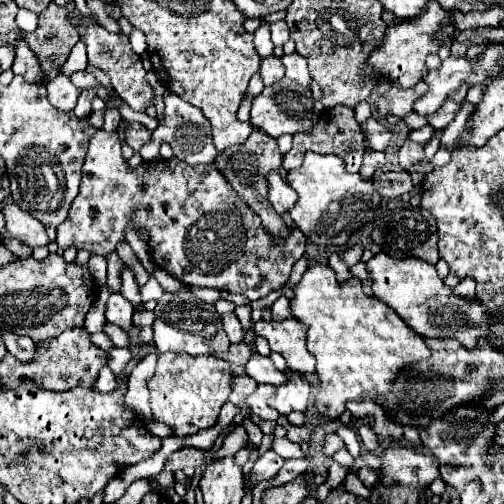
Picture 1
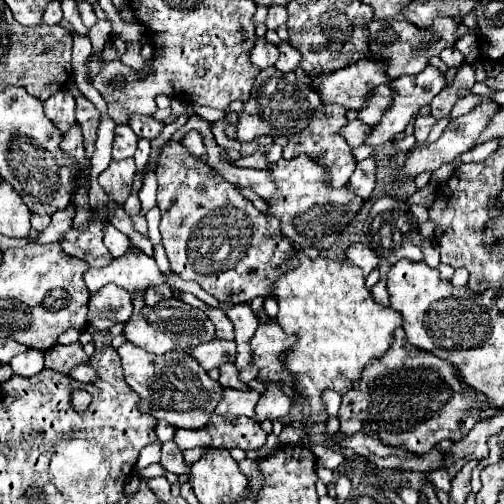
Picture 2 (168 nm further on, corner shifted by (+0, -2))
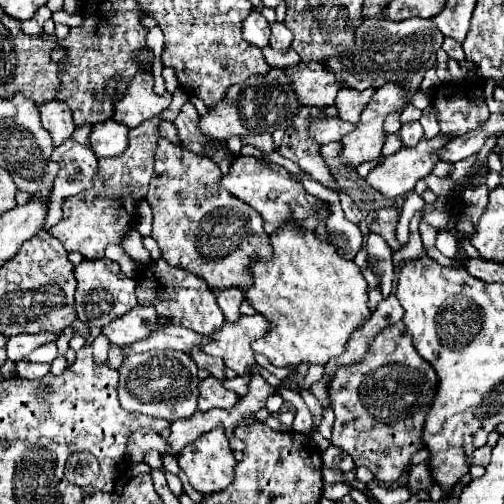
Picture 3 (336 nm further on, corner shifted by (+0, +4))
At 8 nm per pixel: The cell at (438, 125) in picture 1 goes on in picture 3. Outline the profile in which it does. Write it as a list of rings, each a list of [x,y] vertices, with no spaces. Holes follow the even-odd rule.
[[[413,122],[413,124],[403,124],[399,128],[399,138],[401,138],[401,144],[403,146],[415,146],[419,144],[419,140],[423,138],[423,128],[419,122]]]

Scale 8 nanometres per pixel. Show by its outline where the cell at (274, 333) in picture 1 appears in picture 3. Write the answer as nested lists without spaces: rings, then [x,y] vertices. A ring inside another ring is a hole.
[[[251,314],[251,316],[241,316],[239,322],[225,322],[215,334],[209,334],[211,342],[199,346],[205,354],[211,356],[219,356],[225,360],[225,366],[235,370],[237,374],[245,374],[249,364],[255,364],[253,360],[253,350],[251,350],[251,342],[255,338],[261,338],[267,334],[267,320],[261,314]]]

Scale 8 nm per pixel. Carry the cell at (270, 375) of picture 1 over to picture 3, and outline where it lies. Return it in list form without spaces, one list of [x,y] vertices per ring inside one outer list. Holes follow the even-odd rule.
[[[227,288],[227,290],[213,290],[213,294],[215,294],[217,302],[219,302],[219,308],[225,314],[225,320],[235,322],[241,316],[239,306],[243,302],[243,290],[239,290],[239,288]]]

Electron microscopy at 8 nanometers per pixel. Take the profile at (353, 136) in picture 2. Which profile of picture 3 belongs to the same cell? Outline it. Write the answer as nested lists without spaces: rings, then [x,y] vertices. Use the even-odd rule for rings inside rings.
[[[323,118],[309,126],[309,134],[311,134],[311,138],[315,138],[315,142],[327,144],[327,142],[343,138],[353,128],[355,128],[355,124],[351,124],[351,122],[343,122],[339,118]]]

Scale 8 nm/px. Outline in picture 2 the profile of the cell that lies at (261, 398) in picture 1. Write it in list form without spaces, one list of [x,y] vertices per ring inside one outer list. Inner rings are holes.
[[[225,388],[223,398],[221,398],[219,406],[215,408],[215,412],[225,418],[235,418],[235,416],[255,418],[255,404],[259,402],[259,396],[261,394],[257,390]]]

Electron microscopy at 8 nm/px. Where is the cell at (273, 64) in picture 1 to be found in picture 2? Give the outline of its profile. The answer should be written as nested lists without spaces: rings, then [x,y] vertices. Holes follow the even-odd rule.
[[[257,38],[255,46],[253,46],[253,50],[251,50],[251,62],[253,62],[255,66],[259,66],[261,70],[265,70],[265,68],[275,66],[277,58],[279,58],[277,46],[271,46],[267,40],[259,40],[259,38]]]

